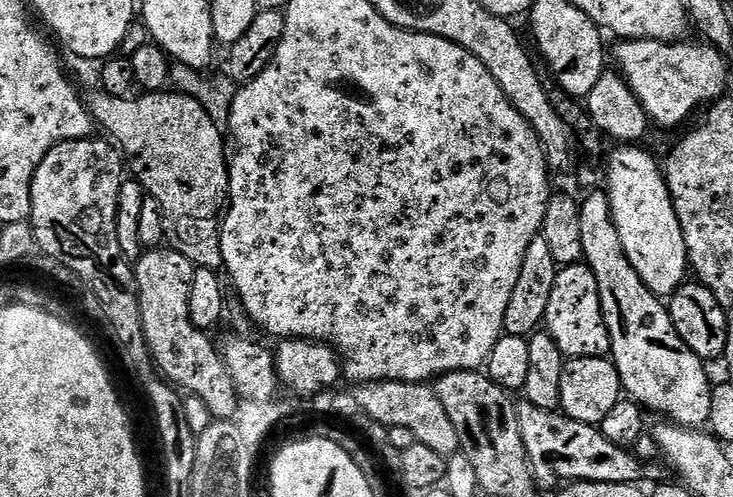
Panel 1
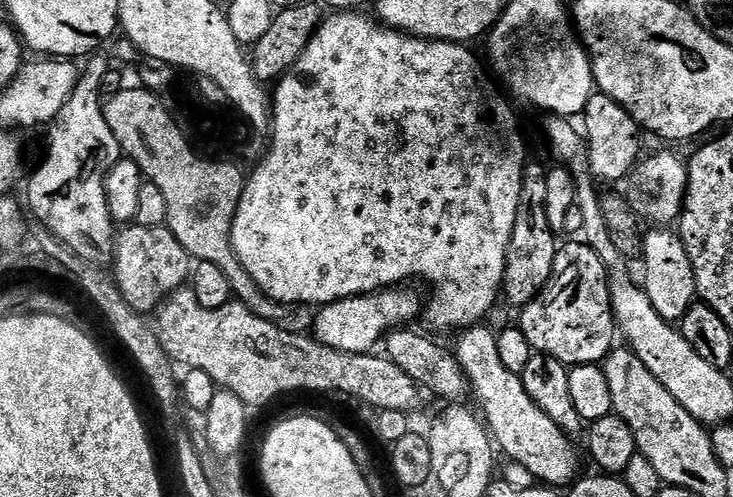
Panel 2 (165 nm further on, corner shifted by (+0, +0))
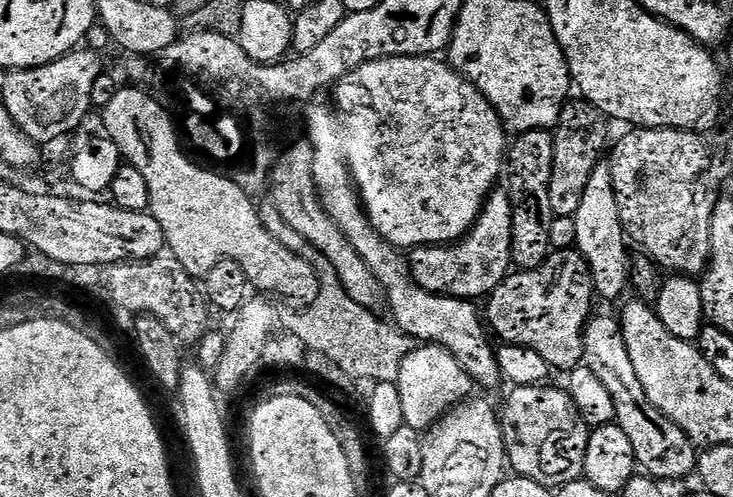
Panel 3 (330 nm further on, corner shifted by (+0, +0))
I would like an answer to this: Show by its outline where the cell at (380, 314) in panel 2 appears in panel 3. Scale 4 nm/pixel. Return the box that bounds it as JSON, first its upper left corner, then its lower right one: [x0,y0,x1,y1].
[408,190,512,301]

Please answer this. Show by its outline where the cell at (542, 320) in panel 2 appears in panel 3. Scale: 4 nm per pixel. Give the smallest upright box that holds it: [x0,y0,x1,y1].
[486,250,594,374]

